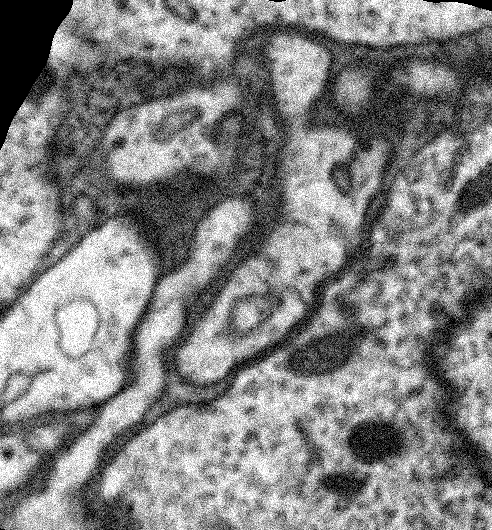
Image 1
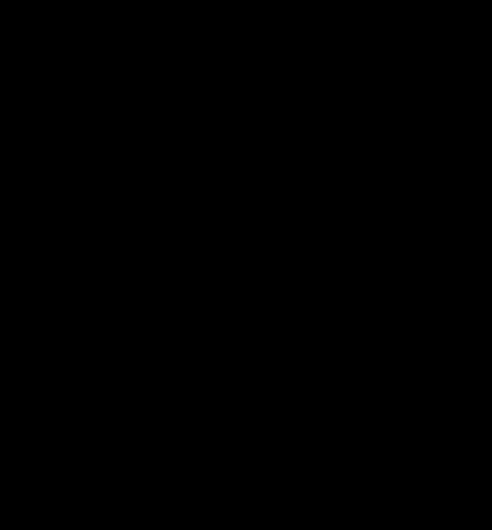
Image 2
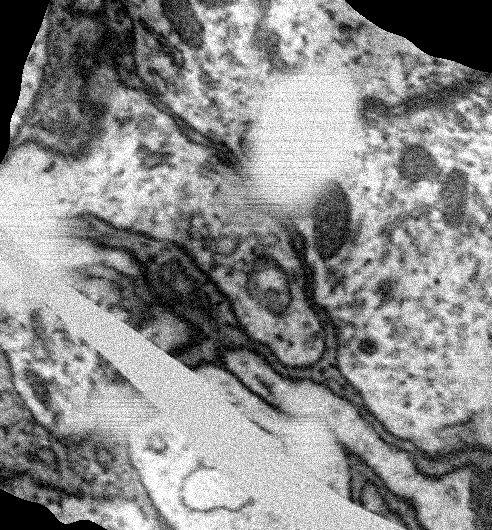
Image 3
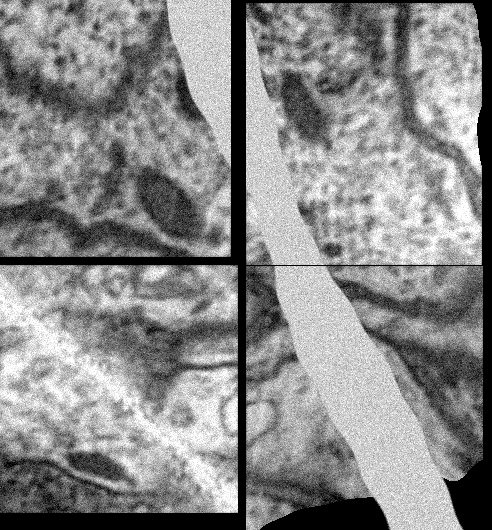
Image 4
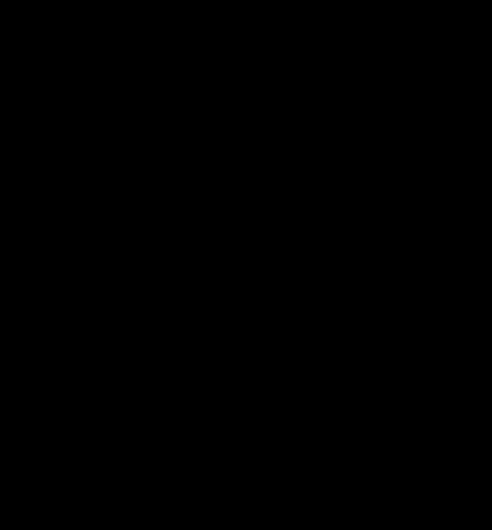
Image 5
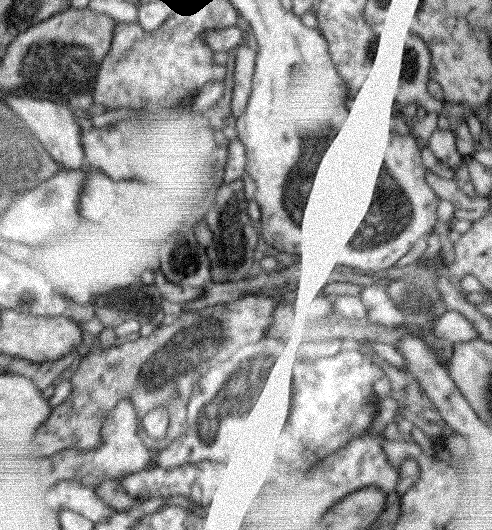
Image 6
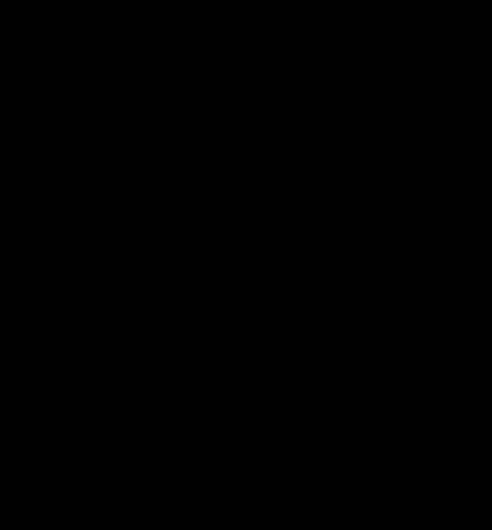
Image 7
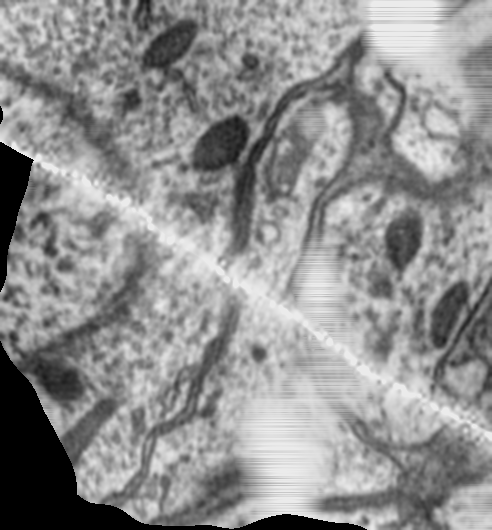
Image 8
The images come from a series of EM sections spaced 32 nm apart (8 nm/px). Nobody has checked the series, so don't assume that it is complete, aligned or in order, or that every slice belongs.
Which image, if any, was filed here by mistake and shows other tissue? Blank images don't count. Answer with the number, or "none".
6

